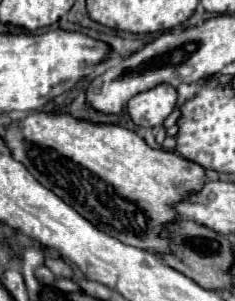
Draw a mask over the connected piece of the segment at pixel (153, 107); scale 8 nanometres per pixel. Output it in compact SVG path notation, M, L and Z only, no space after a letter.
M159 84L147 92L133 96L127 104L129 116L139 126L159 126L177 106L177 90L171 84Z

